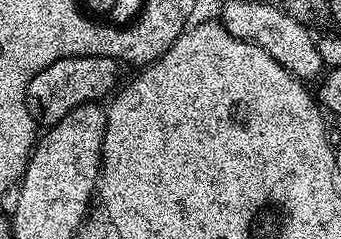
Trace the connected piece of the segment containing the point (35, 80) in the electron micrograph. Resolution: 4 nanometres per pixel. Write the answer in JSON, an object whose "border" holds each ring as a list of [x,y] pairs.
{"border":[[[87,54],[77,58],[54,60],[50,68],[36,71],[36,75],[28,80],[27,108],[30,116],[41,127],[47,128],[58,124],[58,120],[62,120],[66,112],[74,112],[74,108],[82,104],[107,99],[117,89],[116,81],[120,78],[120,69],[122,66],[117,59],[106,56]]]}

